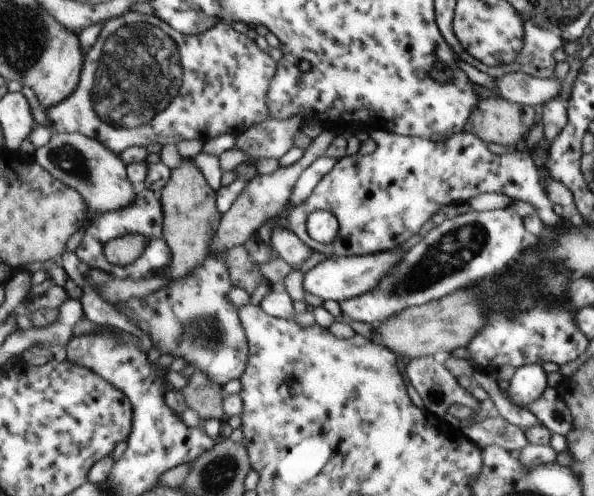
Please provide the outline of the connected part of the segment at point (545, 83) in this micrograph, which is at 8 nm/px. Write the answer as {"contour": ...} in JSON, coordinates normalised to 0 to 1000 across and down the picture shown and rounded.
{"contour":[[[852,147],[830,159],[835,163],[835,179],[830,181],[838,196],[904,218],[926,198],[938,198],[943,181],[936,157],[909,159],[882,147]]]}

